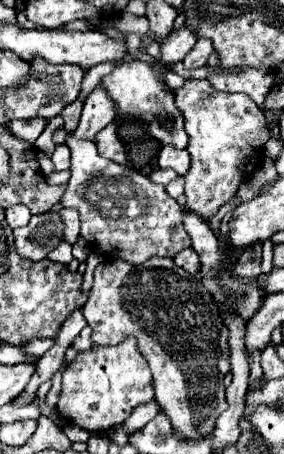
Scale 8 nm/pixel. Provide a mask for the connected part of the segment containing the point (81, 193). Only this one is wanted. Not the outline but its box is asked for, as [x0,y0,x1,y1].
[61,134,191,264]

